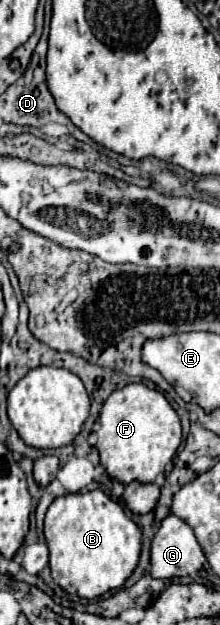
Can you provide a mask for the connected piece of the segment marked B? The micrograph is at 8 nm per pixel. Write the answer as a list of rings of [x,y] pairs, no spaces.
[[[99,489],[57,497],[45,515],[45,541],[49,547],[49,567],[53,581],[69,595],[79,595],[83,599],[95,599],[123,587],[123,583],[135,571],[141,553],[141,529],[125,515],[119,503],[109,499]]]

